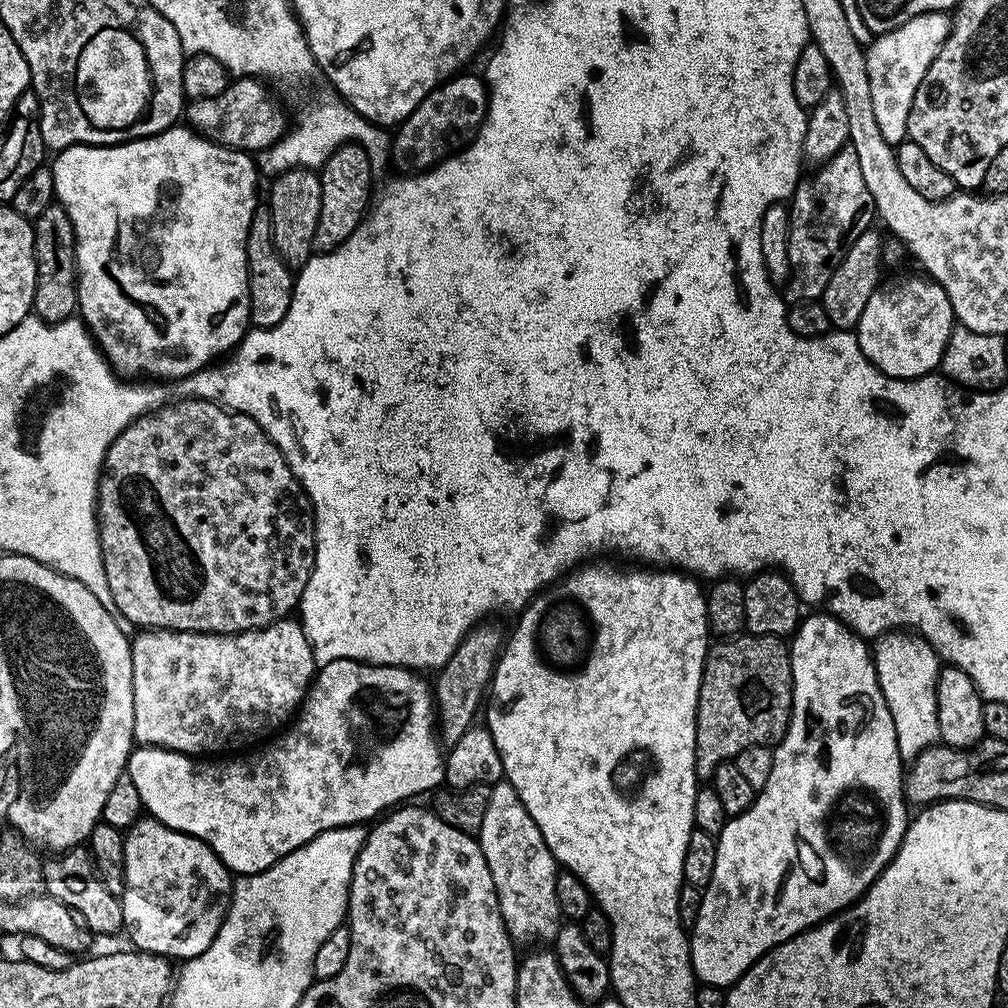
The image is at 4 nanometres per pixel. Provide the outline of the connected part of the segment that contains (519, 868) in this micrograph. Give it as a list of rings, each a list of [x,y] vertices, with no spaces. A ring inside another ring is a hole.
[[[507,782],[491,785],[490,802],[486,802],[486,818],[478,834],[480,849],[490,866],[500,917],[513,941],[536,946],[539,940],[555,941],[562,923],[554,882],[558,865],[542,838],[542,830],[534,826],[534,818],[522,806],[518,790]]]

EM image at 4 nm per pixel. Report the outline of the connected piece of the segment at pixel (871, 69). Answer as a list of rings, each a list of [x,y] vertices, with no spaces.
[[[927,12],[918,18],[910,18],[910,22],[894,30],[877,35],[873,39],[876,41],[867,45],[866,74],[870,74],[870,102],[874,102],[874,118],[878,121],[878,130],[882,130],[882,138],[886,138],[888,144],[895,146],[906,139],[910,106],[914,106],[914,94],[918,94],[918,86],[926,70],[930,70],[930,62],[934,62],[941,44],[947,38],[949,27],[948,12]]]

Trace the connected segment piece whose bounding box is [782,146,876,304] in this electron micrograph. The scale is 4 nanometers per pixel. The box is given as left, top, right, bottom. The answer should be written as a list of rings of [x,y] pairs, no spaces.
[[[851,146],[838,150],[834,158],[819,165],[815,171],[809,180],[804,178],[797,183],[796,191],[790,197],[790,274],[788,283],[782,288],[782,295],[788,304],[797,304],[803,300],[820,300],[826,290],[826,282],[830,282],[830,274],[838,270],[838,262],[842,262],[842,258],[846,258],[846,250],[854,246],[854,238],[858,238],[858,234],[862,234],[874,224],[876,203],[870,198],[870,190],[866,190],[866,178],[862,178],[858,154],[854,154]]]

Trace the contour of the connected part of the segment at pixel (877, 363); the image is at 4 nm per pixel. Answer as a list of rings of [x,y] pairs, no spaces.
[[[931,278],[923,279],[900,280],[893,288],[885,287],[870,294],[870,302],[866,302],[866,310],[862,310],[860,323],[854,329],[868,361],[886,375],[899,380],[917,380],[920,376],[935,373],[952,336],[954,317],[946,290],[942,290],[942,286]]]

